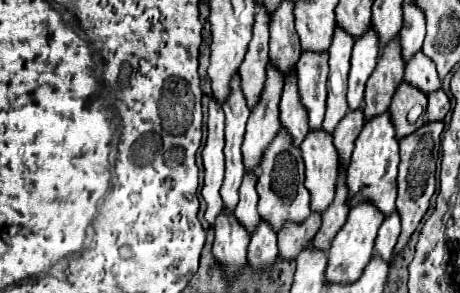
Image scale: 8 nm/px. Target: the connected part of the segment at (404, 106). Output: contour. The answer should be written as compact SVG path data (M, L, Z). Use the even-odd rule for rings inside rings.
M402 80L400 86L396 88L396 94L394 94L392 104L390 104L390 116L392 116L394 128L396 128L396 138L402 138L402 136L406 136L418 128L416 122L408 120L408 112L416 104L426 108L428 100L426 100L424 92L420 92L420 88L412 88L412 84Z

